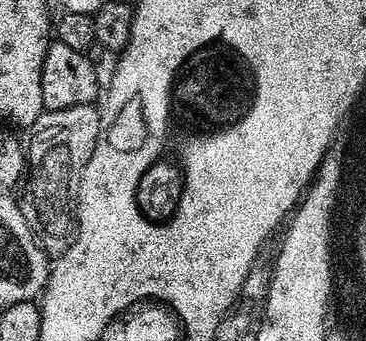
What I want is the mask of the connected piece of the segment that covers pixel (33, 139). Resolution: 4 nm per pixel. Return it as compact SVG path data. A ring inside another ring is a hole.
M92 103L45 111L28 128L29 144L26 142L23 147L25 172L19 202L37 244L50 257L67 253L77 236L79 181L83 177L83 169L87 169L87 161L91 161L91 153L95 153L100 128L101 112Z

